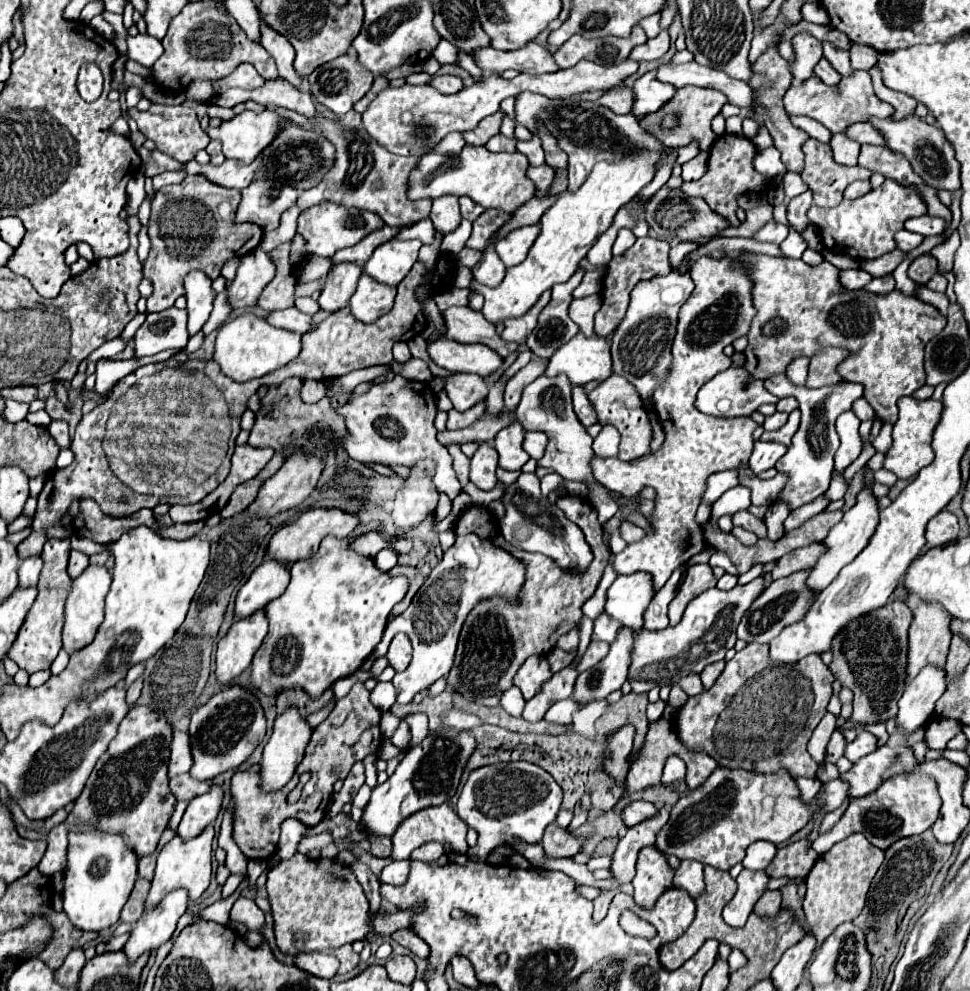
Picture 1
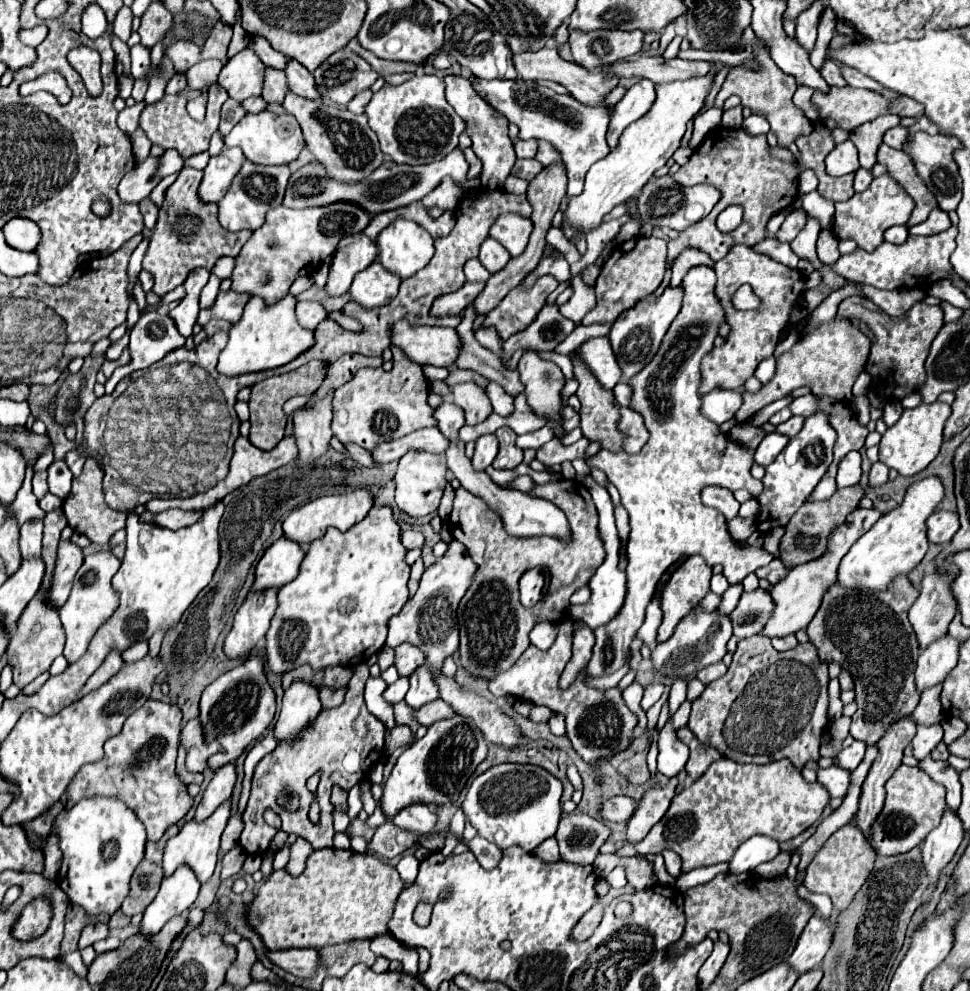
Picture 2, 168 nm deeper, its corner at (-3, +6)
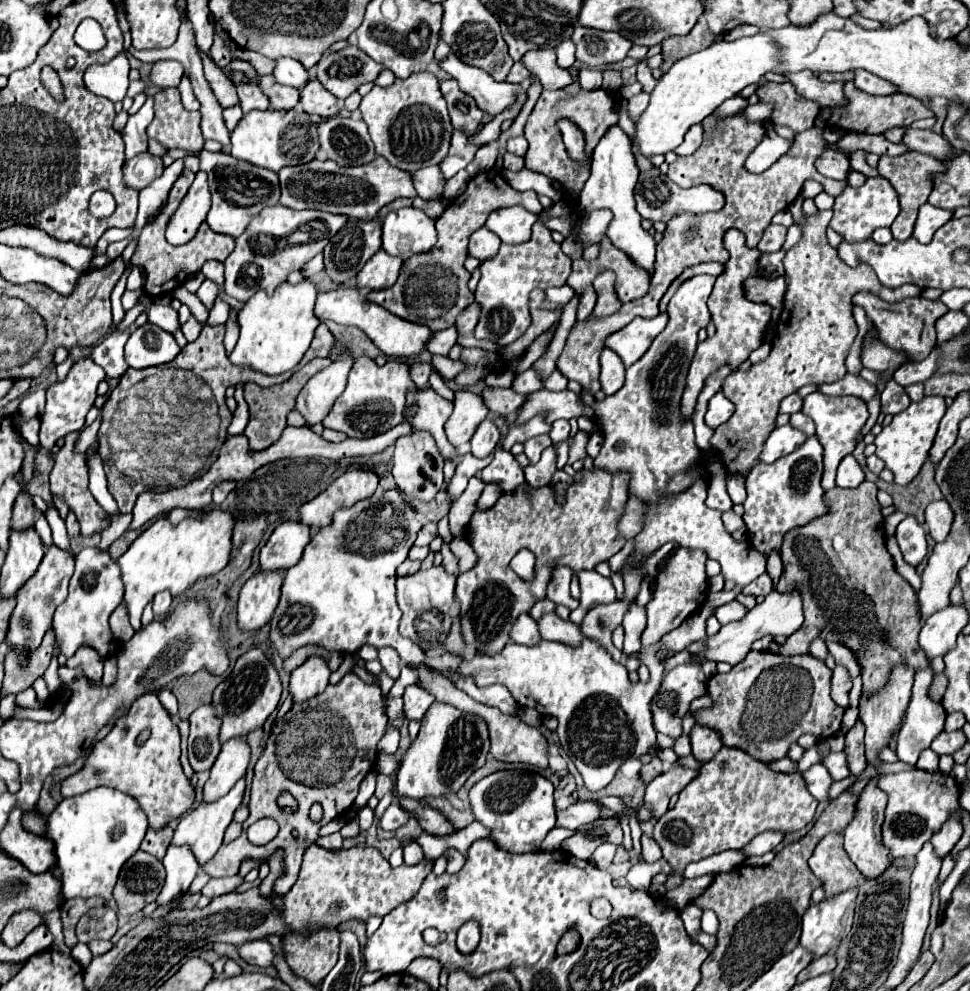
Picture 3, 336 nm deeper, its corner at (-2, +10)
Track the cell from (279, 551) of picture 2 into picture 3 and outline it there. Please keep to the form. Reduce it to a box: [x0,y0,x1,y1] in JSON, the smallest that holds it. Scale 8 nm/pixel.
[260,522,310,572]

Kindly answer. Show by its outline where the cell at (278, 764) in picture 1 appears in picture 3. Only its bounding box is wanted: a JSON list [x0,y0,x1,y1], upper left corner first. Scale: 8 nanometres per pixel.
[290,656,330,704]

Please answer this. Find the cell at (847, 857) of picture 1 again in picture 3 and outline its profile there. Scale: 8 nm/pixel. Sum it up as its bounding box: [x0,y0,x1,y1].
[808,832,864,896]

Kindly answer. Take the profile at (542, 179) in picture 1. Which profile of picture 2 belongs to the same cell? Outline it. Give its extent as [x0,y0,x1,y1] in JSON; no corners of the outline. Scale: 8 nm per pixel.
[511,160,541,182]

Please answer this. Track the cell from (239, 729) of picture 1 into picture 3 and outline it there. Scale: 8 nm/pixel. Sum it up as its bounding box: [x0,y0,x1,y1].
[212,648,282,744]

